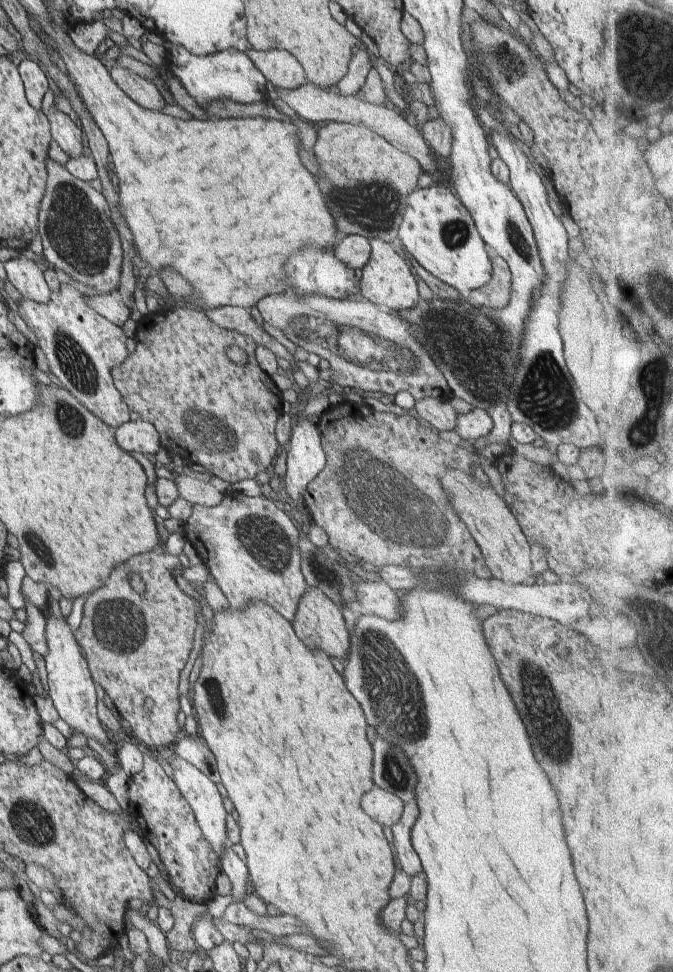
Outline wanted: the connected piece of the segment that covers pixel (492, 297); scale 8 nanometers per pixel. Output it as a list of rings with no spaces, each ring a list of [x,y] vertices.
[[[488,249],[488,256],[492,260],[492,280],[485,286],[472,290],[468,294],[468,304],[476,308],[506,308],[512,288],[512,274],[508,262],[492,249]]]

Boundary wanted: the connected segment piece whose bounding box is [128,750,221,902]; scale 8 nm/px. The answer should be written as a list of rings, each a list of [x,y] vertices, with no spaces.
[[[145,750],[143,768],[130,778],[129,814],[144,831],[144,840],[148,840],[158,852],[176,895],[180,894],[191,902],[210,902],[216,894],[215,880],[221,871],[220,860],[204,838],[192,808],[156,759],[156,751]]]

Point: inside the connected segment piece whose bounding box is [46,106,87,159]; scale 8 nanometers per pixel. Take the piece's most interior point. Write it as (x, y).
(69, 136)

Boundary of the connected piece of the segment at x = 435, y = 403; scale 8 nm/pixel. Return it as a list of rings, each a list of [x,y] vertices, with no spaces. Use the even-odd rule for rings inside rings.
[[[426,397],[416,401],[414,408],[414,414],[430,428],[439,431],[455,430],[458,414],[448,401]]]

